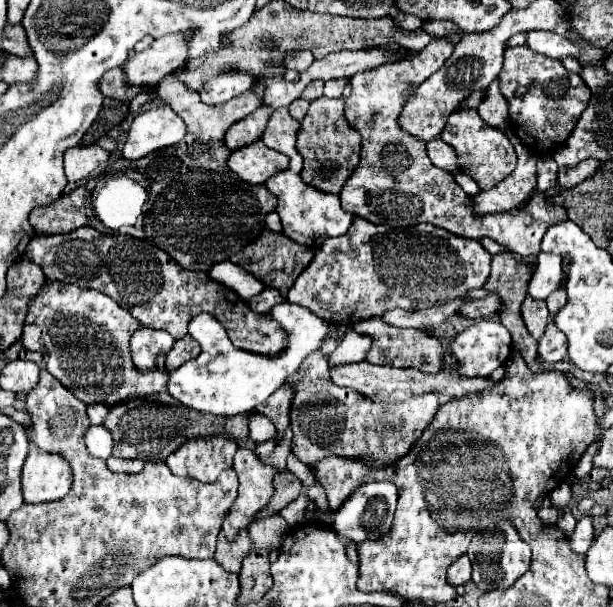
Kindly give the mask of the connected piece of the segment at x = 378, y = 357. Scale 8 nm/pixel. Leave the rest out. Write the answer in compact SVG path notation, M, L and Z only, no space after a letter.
M372 317L366 321L360 321L354 325L354 329L358 329L360 333L368 333L374 339L372 349L366 355L366 361L370 361L372 365L390 365L390 367L416 367L420 371L428 371L428 373L436 373L440 371L440 365L444 361L444 347L440 345L440 341L432 335L432 333L424 333L424 331L416 331L416 329L398 329L398 327L390 327L386 325L380 317Z

